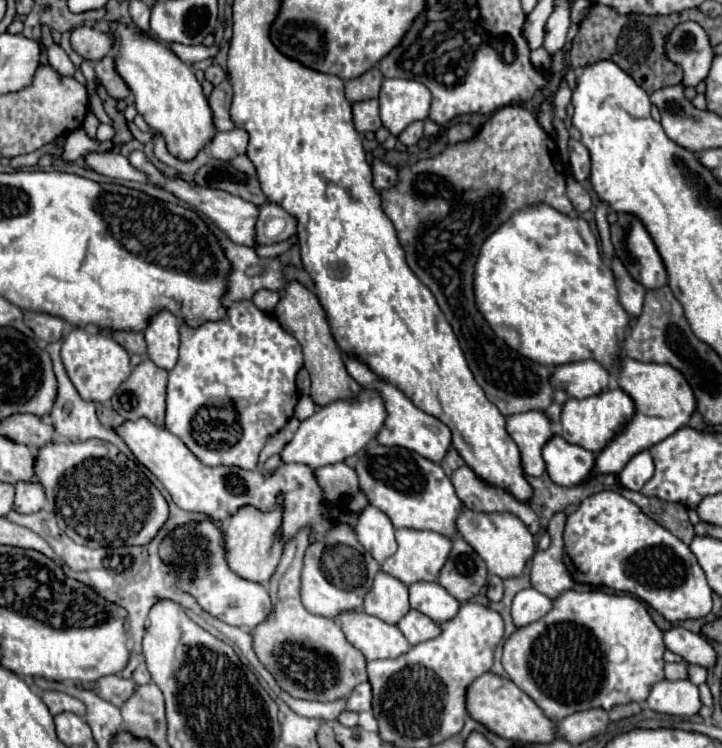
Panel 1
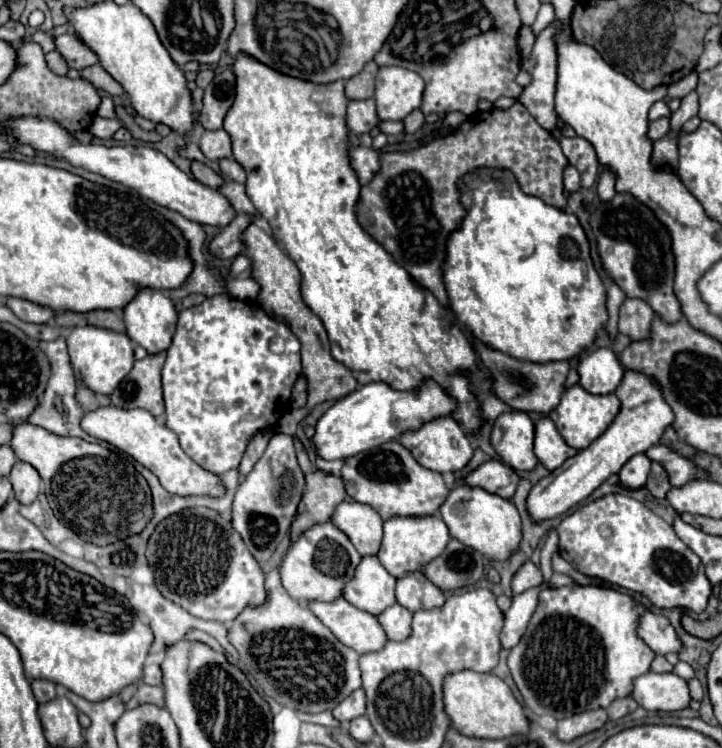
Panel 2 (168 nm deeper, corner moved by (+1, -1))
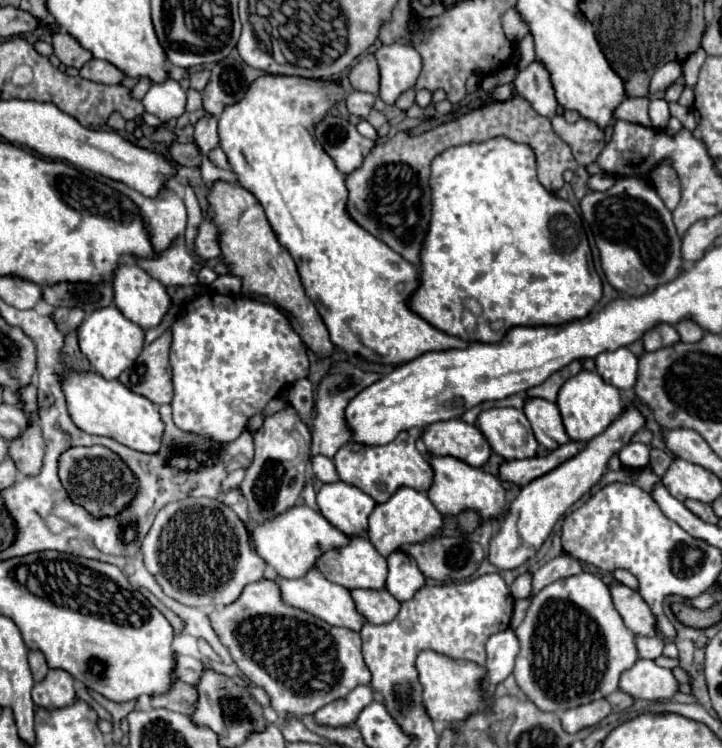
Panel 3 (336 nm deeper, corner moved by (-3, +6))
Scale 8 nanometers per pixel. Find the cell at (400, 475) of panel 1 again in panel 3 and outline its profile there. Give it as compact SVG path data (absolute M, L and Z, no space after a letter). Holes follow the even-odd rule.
M408 431L398 433L396 439L388 445L364 445L348 441L336 451L332 461L342 481L356 485L358 489L368 493L376 503L380 503L386 501L402 485L412 489L428 489L428 485L432 485L432 469L428 469L428 461L424 461L424 455L416 449L414 441L416 439Z

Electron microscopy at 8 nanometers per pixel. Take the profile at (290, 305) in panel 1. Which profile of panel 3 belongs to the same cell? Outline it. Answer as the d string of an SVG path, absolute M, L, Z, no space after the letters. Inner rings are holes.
M214 181L208 189L206 201L212 211L210 219L218 227L218 243L222 253L220 257L228 265L228 273L242 279L242 293L256 301L270 301L274 307L284 311L290 317L294 331L318 357L332 355L334 345L330 341L328 329L322 323L322 317L318 315L314 303L306 297L294 259L278 243L272 227L268 225L264 209L256 201L256 197L238 183Z

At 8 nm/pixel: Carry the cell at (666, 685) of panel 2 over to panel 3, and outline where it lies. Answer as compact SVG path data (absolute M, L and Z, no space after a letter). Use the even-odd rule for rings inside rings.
M638 659L620 675L618 689L634 699L662 701L670 699L678 691L678 681L670 669L662 669L648 659Z

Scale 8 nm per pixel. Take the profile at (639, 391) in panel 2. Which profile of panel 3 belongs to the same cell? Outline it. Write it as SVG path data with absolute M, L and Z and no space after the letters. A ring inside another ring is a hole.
M630 407L602 435L588 441L586 449L580 451L576 457L564 461L564 465L558 465L552 473L546 473L544 477L538 477L524 485L516 499L508 505L508 515L502 517L498 533L490 539L488 561L498 569L516 569L524 565L530 557L534 557L552 533L556 521L566 513L570 505L574 505L584 493L588 493L592 485L600 481L600 477L608 469L608 459L614 453L618 453L630 441L630 437L642 427L644 417L634 407Z

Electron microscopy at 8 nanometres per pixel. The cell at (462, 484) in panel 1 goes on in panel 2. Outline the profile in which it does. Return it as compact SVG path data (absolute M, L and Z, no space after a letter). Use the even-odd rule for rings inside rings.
M488 460L480 464L476 470L472 470L464 482L472 488L482 488L490 494L498 494L500 498L512 498L518 486L518 474L508 468L506 464L500 464L496 460Z

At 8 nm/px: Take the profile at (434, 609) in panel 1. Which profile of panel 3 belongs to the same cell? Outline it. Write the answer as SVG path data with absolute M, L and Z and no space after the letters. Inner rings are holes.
M394 551L386 557L388 561L388 577L386 589L398 601L412 599L412 593L426 583L426 577L416 569L416 561L408 557L406 551Z

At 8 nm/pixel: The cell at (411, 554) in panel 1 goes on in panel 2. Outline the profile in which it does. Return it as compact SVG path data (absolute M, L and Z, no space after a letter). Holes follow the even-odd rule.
M424 516L424 518L392 518L384 524L384 540L378 552L382 566L394 576L404 578L410 572L422 570L426 564L436 560L448 546L450 532L440 516Z

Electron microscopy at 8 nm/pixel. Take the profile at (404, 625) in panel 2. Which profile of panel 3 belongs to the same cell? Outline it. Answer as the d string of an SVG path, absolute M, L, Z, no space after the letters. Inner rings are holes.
M350 589L356 611L368 619L368 623L382 625L396 617L400 603L386 589Z

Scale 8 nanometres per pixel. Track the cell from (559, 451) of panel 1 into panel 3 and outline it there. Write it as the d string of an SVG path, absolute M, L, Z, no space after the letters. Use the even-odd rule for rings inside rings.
M526 397L524 399L524 415L532 425L532 433L540 445L544 445L548 451L556 449L556 445L562 445L568 441L566 429L562 425L562 417L556 403L550 403L540 397Z

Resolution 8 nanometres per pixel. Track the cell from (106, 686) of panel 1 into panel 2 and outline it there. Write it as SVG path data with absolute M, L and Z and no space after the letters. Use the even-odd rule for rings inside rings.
M142 684L142 688L138 688L138 692L126 702L126 708L136 708L138 704L146 704L146 702L164 706L164 688Z

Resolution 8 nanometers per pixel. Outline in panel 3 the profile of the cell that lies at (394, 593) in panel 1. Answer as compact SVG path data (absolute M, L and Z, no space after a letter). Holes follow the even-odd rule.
M352 537L346 547L338 547L326 551L316 561L318 571L332 583L338 583L346 589L384 589L384 577L388 575L388 565L384 557L376 551L376 547L366 537Z

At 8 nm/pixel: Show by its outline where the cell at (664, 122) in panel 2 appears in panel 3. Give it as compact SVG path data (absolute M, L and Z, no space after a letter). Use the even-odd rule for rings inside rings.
M646 97L624 99L624 101L614 109L614 119L640 121L640 125L652 125L652 123L650 123L650 117L648 117L648 103L646 103Z

